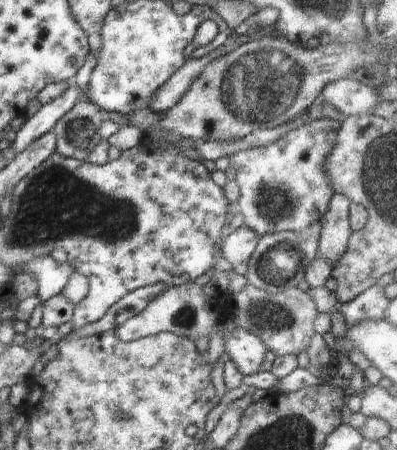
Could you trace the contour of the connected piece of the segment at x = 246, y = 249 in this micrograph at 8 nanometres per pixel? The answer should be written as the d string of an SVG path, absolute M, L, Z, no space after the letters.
M246 226L224 233L219 248L219 257L230 262L235 269L241 263L247 263L256 250L259 237Z

